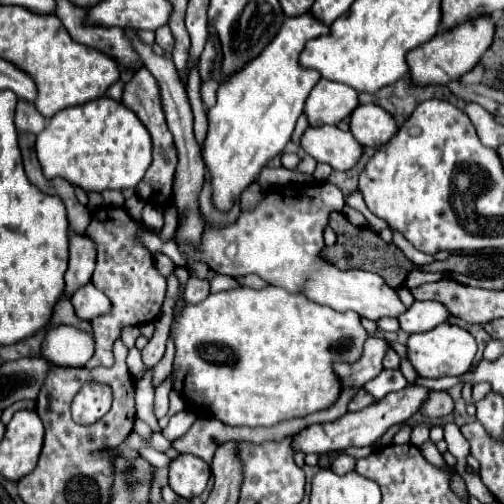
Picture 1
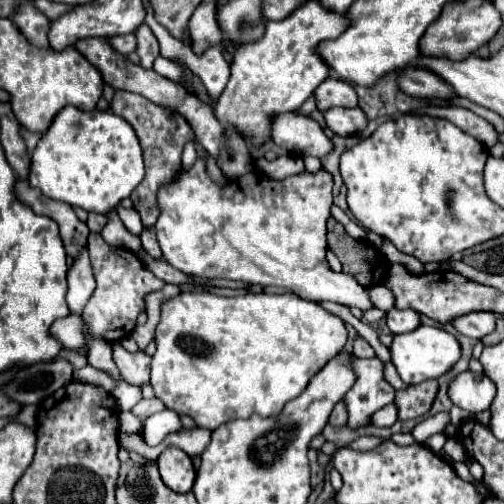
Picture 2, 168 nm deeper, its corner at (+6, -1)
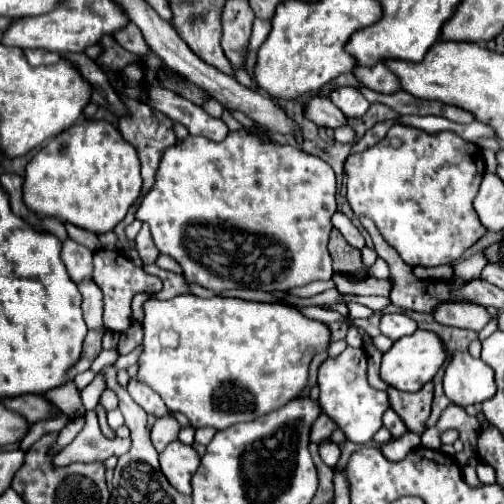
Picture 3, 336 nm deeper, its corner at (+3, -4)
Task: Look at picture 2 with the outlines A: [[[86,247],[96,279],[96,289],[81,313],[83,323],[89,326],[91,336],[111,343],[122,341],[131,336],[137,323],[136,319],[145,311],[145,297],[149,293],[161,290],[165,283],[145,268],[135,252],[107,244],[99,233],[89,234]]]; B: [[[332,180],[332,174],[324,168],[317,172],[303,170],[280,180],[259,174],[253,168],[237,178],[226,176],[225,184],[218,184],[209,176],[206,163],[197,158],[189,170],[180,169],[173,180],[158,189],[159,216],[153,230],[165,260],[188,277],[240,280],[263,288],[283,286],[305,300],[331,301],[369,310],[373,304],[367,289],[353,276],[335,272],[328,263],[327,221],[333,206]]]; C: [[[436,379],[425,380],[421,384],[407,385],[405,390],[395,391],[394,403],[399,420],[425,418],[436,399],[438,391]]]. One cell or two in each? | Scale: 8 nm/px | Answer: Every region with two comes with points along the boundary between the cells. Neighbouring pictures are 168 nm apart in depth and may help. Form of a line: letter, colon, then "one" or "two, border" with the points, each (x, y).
A: one
B: one
C: one

